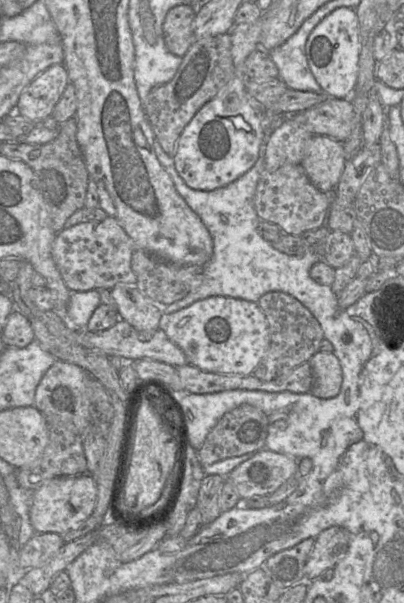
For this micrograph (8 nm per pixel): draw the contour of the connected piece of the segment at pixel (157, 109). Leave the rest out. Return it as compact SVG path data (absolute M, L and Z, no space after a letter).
M230 32L194 40L182 57L174 77L167 83L156 85L149 92L143 109L155 138L168 155L173 157L182 131L197 111L232 78L234 67L231 46Z

